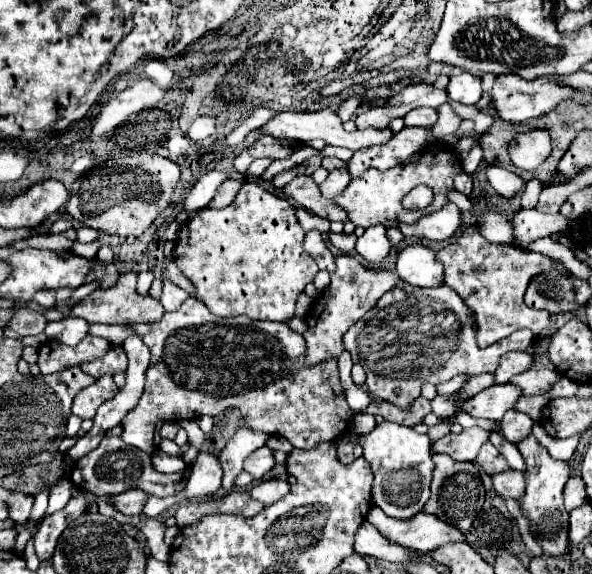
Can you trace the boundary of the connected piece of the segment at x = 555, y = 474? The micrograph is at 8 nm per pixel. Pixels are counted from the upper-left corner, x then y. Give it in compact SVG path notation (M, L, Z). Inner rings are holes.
M533 435L525 437L517 447L527 463L527 471L525 471L527 489L525 495L521 497L521 505L525 515L531 519L531 531L545 553L551 553L553 557L565 555L569 551L569 537L567 537L569 513L563 507L563 487L569 479L571 469L565 461L555 461Z

